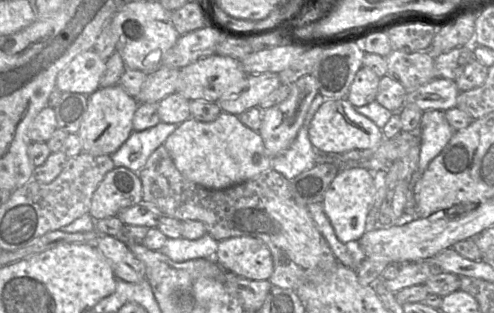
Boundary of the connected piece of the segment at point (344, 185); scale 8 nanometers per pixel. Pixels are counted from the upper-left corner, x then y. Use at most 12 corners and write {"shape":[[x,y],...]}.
{"shape":[[344,165],[323,209],[339,241],[359,241],[373,208],[374,173]]}

